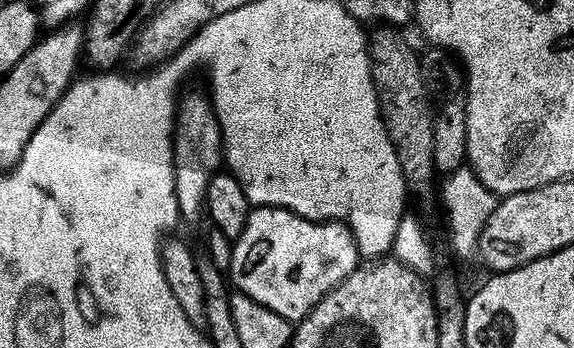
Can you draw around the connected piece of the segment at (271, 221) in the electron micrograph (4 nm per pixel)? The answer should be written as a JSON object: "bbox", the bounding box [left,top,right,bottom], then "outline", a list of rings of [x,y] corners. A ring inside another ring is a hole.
{"bbox":[230,206,357,324],"outline":[[[257,206],[249,209],[246,228],[242,228],[242,236],[233,241],[230,282],[239,293],[258,300],[258,304],[266,304],[266,308],[295,324],[306,317],[324,294],[329,294],[343,278],[350,276],[357,265],[356,241],[343,222],[303,218],[277,206]],[[251,234],[252,251],[244,254],[244,245],[250,240]]]}

